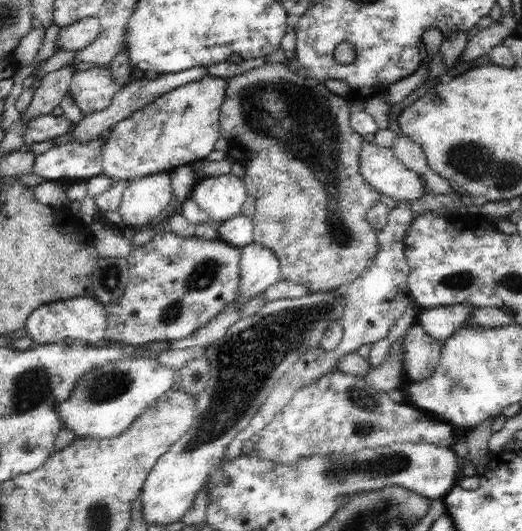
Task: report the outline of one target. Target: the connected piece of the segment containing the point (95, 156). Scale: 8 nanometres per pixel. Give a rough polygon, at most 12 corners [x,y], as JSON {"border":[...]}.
{"border":[[105,139],[57,144],[35,157],[46,180],[99,176]]}

